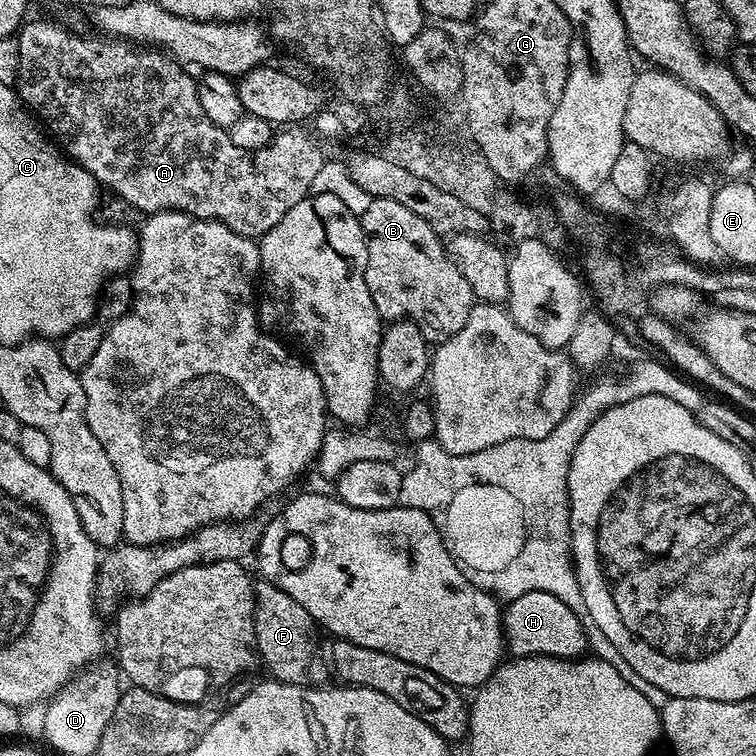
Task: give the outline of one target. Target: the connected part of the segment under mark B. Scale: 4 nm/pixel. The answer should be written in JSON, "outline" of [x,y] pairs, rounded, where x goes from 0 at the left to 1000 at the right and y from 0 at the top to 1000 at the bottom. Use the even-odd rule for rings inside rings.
{"outline":[[[493,262],[489,272],[484,272],[475,288],[484,325],[481,366],[504,425],[544,423],[561,435],[562,446],[577,444],[578,451],[594,450],[601,442],[606,442],[606,437],[611,437],[611,431],[616,429],[616,421],[622,421],[627,393],[622,373],[616,373],[611,357],[593,337],[582,308],[574,306],[563,294],[558,294],[553,283],[537,278],[537,272],[528,267],[516,267],[516,262]]]}

